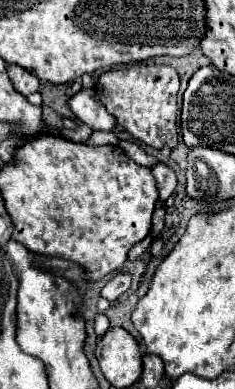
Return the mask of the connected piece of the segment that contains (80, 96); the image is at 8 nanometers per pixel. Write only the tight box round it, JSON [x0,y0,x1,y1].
[68,89,114,131]

